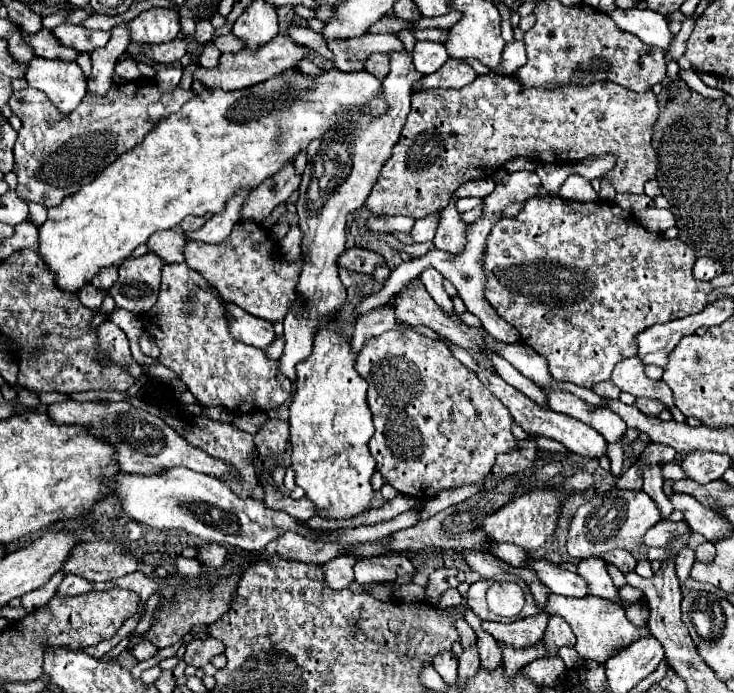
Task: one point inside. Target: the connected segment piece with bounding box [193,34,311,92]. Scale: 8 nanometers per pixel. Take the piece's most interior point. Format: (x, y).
(244, 69)

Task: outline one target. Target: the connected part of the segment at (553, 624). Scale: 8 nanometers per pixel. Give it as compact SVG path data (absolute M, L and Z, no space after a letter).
M549 616L549 624L543 634L543 646L547 650L547 658L557 656L559 648L575 646L575 634L571 632L571 626L561 616Z

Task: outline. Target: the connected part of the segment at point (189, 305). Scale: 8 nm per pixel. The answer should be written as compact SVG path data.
M185 262L163 266L159 300L143 314L143 324L161 348L159 362L171 368L203 406L223 406L243 414L277 408L291 394L291 382L279 374L275 360L269 360L263 350L231 338L217 290Z

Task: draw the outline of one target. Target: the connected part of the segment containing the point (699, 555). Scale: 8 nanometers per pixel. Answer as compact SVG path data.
M711 542L701 544L701 546L695 550L695 558L697 558L699 562L713 562L713 558L715 558L715 546L713 546Z

